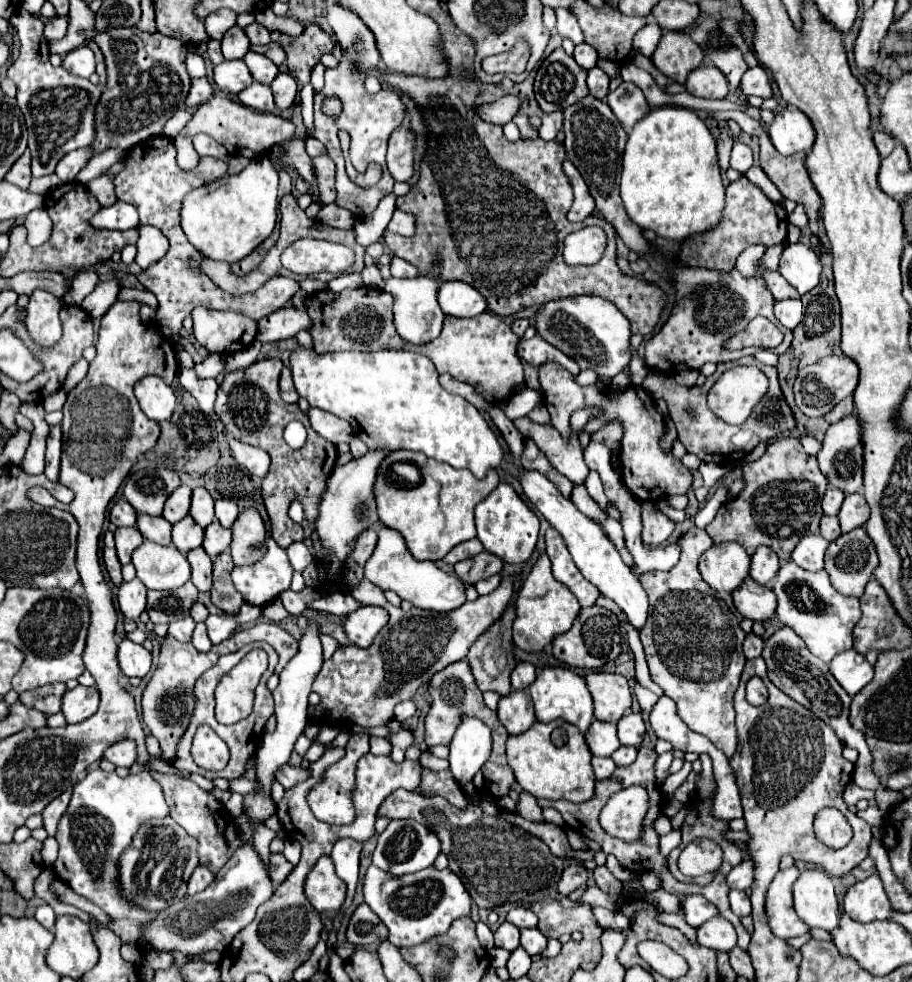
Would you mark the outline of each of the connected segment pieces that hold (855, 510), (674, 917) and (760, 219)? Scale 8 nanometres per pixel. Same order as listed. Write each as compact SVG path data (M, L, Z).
M848 494L842 504L842 510L838 514L842 532L846 534L858 526L864 526L868 516L870 516L870 508L868 508L864 496L862 494Z
M661 912L656 916L656 918L664 925L678 928L688 938L688 940L692 942L692 944L698 945L696 940L696 929L690 927L680 914Z
M742 178L738 182L732 182L726 190L726 208L722 212L722 220L712 230L690 236L678 252L678 260L690 266L704 266L710 270L730 272L742 250L760 242L766 246L782 244L786 240L786 234L788 234L788 214L784 206L768 200L754 184Z

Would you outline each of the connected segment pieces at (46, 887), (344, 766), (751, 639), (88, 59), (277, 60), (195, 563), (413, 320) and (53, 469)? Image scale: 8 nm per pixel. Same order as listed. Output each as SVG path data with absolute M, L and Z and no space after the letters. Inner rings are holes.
M44 868L44 872L42 872L42 874L38 876L38 880L34 882L36 896L42 898L46 904L50 904L56 912L62 910L62 914L74 914L74 916L80 918L82 922L90 924L92 918L90 918L86 912L82 912L82 910L78 910L78 908L74 908L74 906L68 906L68 904L60 904L60 902L52 896L52 892L50 892L50 882L52 882L52 880L56 880L56 872L54 872L52 868Z
M350 738L348 746L346 746L346 758L338 760L334 766L328 768L328 772L324 772L322 780L314 784L314 788L308 792L306 800L310 804L310 810L314 812L314 816L326 824L336 824L336 826L344 826L344 824L352 824L356 820L356 810L352 804L352 792L356 786L356 762L362 754L368 752L368 742L358 742L358 738Z
M748 634L746 640L744 640L744 656L746 656L746 660L752 660L752 658L760 656L762 654L762 646L764 646L762 638L758 638L754 634Z
M88 46L74 48L72 52L66 54L66 58L62 60L62 66L74 76L90 78L94 74L94 52Z
M270 42L270 44L266 44L266 46L258 46L258 52L260 52L260 54L266 54L276 66L282 66L282 64L286 62L286 52L284 52L282 46L276 44L276 42Z
M204 548L192 550L186 558L192 566L192 584L200 592L210 592L210 588L212 588L212 558L204 552Z
M434 264L430 276L416 276L412 279L390 277L386 280L384 290L394 298L394 326L396 326L396 332L406 342L426 344L426 342L434 340L442 330L444 314L442 314L442 310L438 308L438 302L436 302L436 292L438 292L436 276L438 276L438 272L440 272L440 266Z
M60 424L50 428L48 434L48 450L46 450L46 478L56 482L58 480L58 468L60 468L60 456L62 456L62 428Z

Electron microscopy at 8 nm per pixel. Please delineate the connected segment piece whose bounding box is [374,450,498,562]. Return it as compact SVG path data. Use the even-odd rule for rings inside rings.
M396 450L382 462L376 480L376 500L378 500L378 516L380 522L388 528L398 530L412 556L416 560L442 560L456 544L476 538L474 526L474 508L480 500L484 500L498 486L496 470L488 470L484 478L474 478L468 470L456 470L446 462L438 462L428 458L422 452ZM394 462L414 462L422 470L422 482L416 488L400 488L390 482L388 474Z

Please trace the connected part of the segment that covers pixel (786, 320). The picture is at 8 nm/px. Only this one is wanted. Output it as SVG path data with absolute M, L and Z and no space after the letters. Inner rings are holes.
M782 300L774 304L774 316L780 320L780 324L794 330L802 322L804 306L800 300Z

